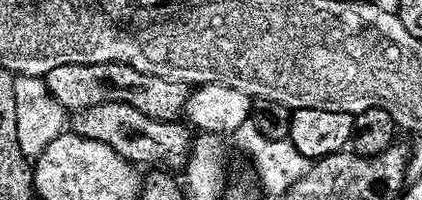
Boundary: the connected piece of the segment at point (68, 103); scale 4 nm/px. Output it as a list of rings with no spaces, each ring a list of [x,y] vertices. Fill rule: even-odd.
[[[107,62],[106,64],[90,64],[83,67],[84,86],[80,90],[82,99],[68,94],[66,82],[69,67],[59,66],[50,71],[46,76],[48,93],[53,94],[68,112],[73,110],[83,111],[85,106],[96,106],[102,102],[125,102],[133,105],[138,111],[145,113],[150,118],[156,118],[160,122],[170,121],[177,117],[180,110],[183,111],[188,105],[190,90],[187,85],[174,83],[171,80],[164,80],[156,73],[146,72],[143,74],[132,64],[123,62]]]

